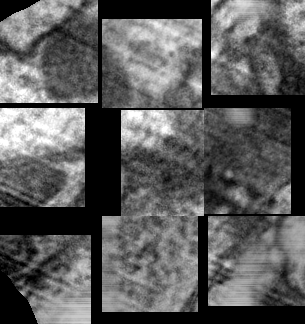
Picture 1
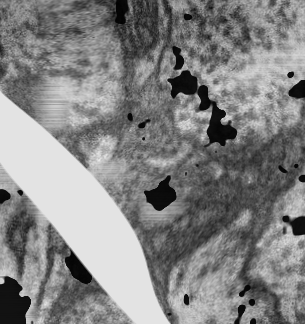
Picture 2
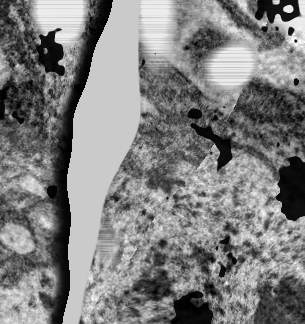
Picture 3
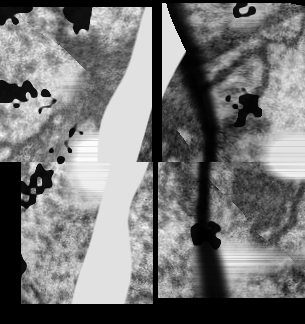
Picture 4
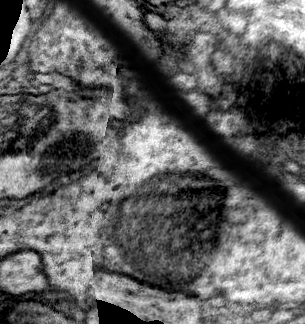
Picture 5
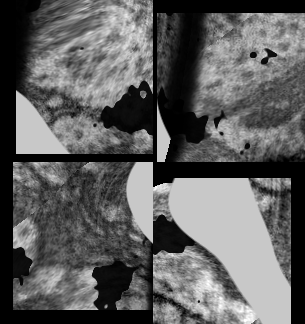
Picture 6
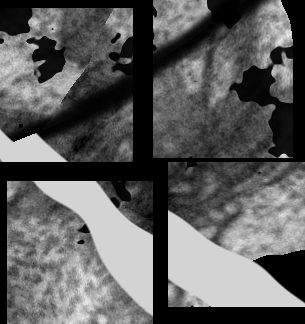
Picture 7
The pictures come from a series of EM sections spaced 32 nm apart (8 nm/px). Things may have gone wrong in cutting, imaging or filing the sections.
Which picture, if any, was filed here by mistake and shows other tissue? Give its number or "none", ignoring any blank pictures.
3

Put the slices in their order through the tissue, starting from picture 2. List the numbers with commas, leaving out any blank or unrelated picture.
2, 4, 1, 7, 6, 5

